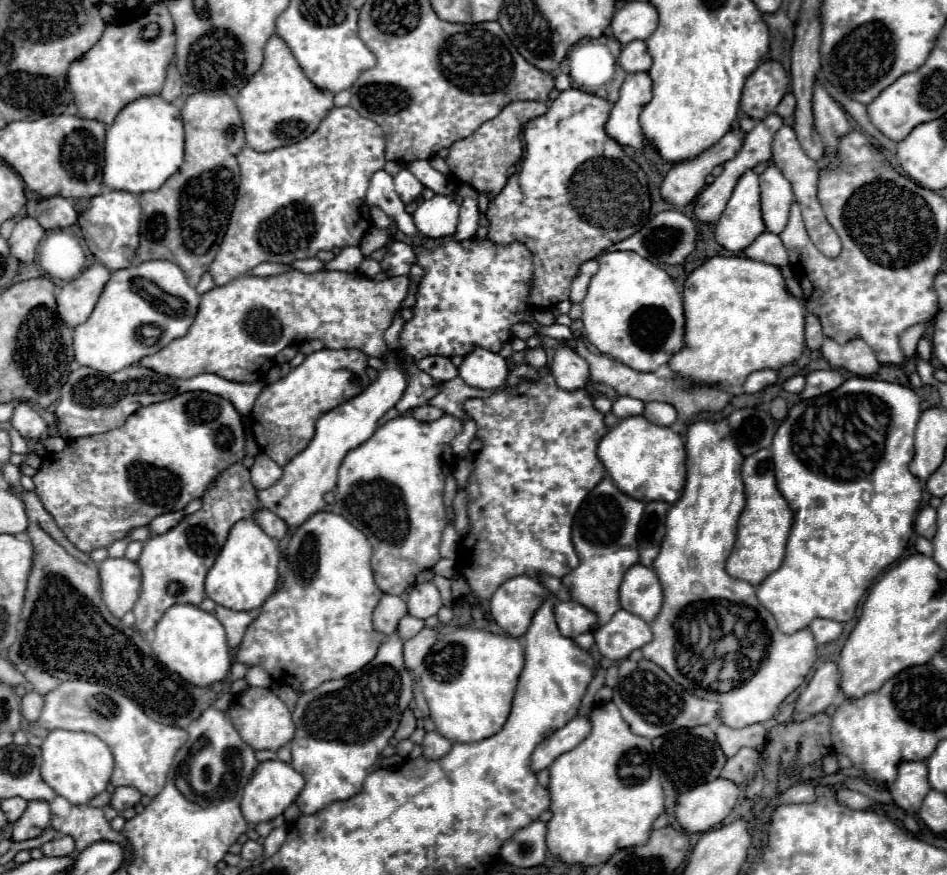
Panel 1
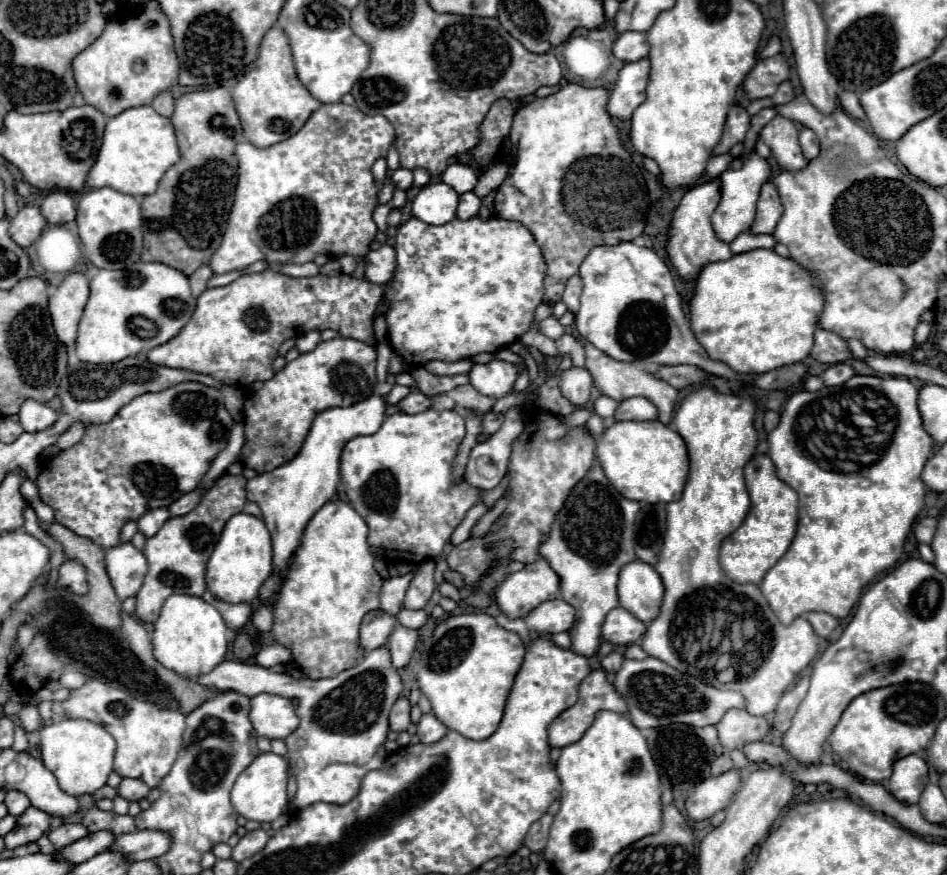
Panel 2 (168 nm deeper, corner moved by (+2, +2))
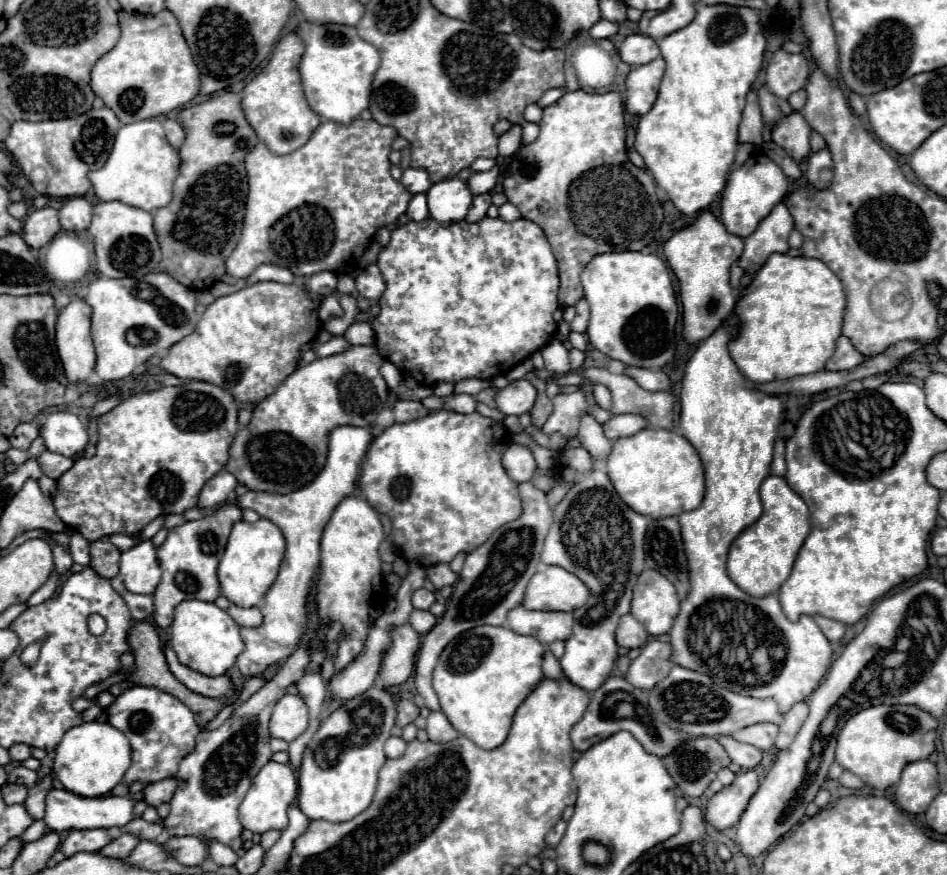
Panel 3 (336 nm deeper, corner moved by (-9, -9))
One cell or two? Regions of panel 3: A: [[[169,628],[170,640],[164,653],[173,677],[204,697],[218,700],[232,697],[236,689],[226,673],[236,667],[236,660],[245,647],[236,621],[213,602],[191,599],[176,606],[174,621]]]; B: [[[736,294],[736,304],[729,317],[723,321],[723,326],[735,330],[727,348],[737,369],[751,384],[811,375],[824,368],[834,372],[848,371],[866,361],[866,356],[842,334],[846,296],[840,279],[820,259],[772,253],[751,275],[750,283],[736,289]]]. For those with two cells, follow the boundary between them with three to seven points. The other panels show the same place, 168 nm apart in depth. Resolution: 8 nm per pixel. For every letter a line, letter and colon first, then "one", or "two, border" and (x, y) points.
A: two, border (166, 645), (171, 648), (183, 664), (197, 672), (208, 676), (225, 674)
B: two, border (841, 333), (835, 340), (833, 352), (825, 362), (825, 367)

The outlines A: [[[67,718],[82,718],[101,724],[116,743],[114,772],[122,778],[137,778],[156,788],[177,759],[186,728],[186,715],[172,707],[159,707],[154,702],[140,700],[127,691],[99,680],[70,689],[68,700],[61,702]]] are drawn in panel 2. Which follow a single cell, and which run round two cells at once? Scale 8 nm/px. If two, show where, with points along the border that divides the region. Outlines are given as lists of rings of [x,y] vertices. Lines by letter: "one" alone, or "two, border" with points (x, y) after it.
A: one

